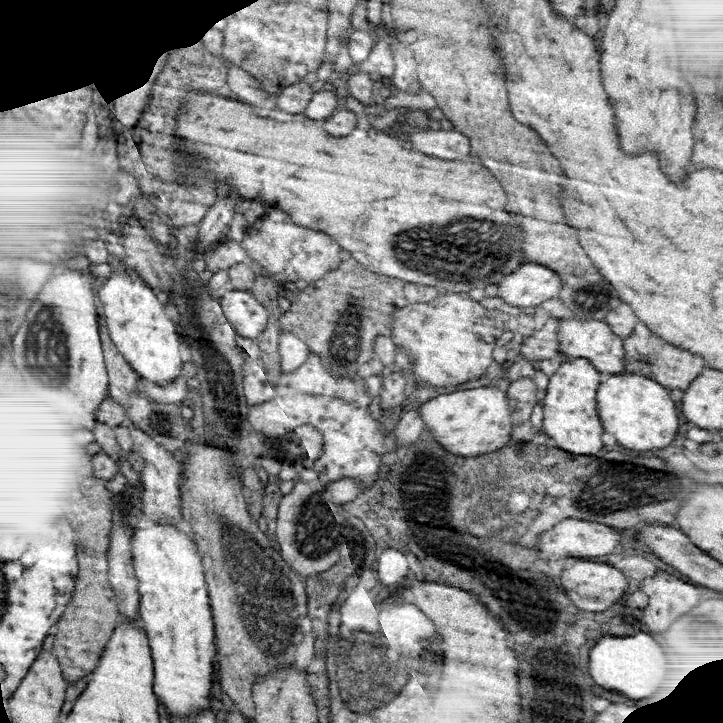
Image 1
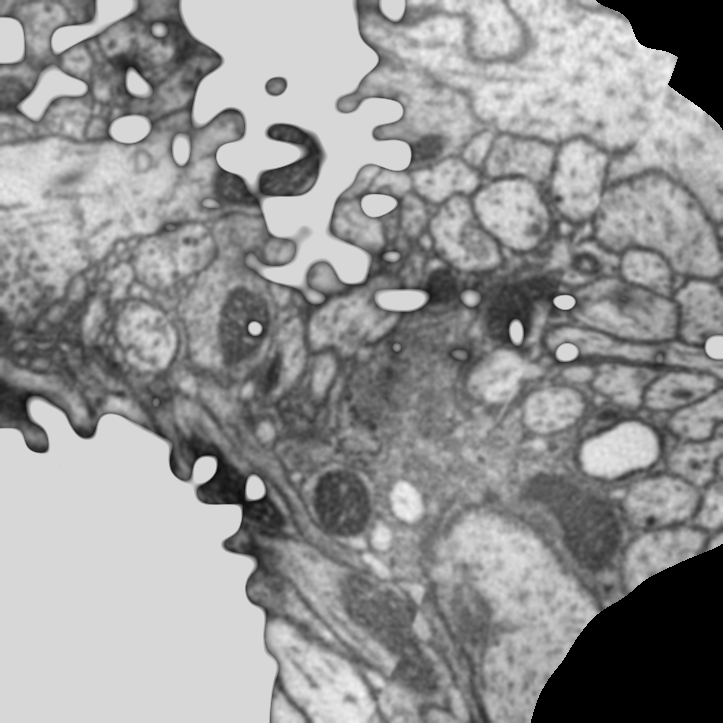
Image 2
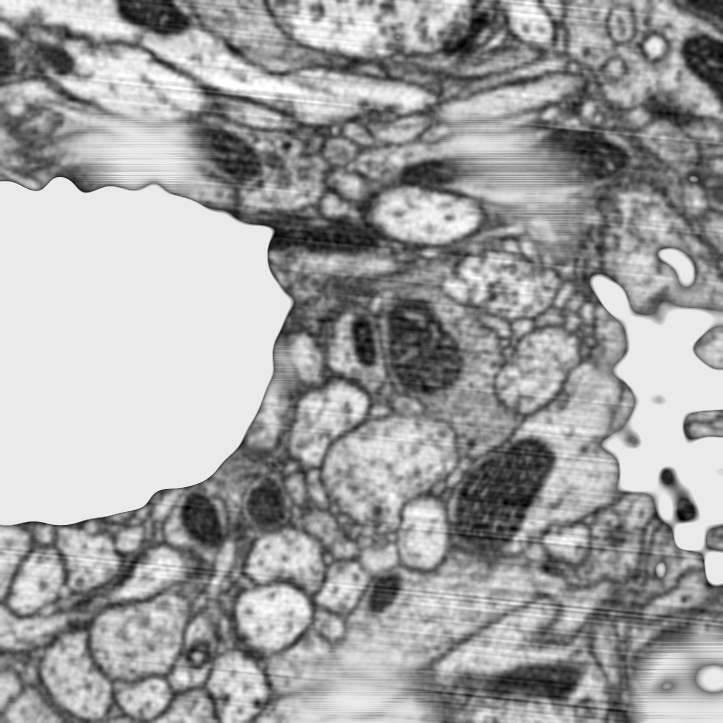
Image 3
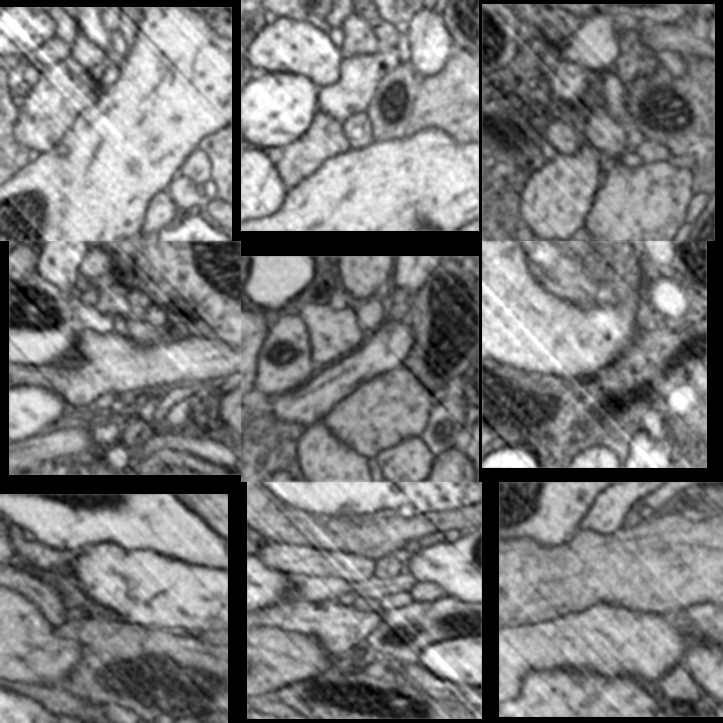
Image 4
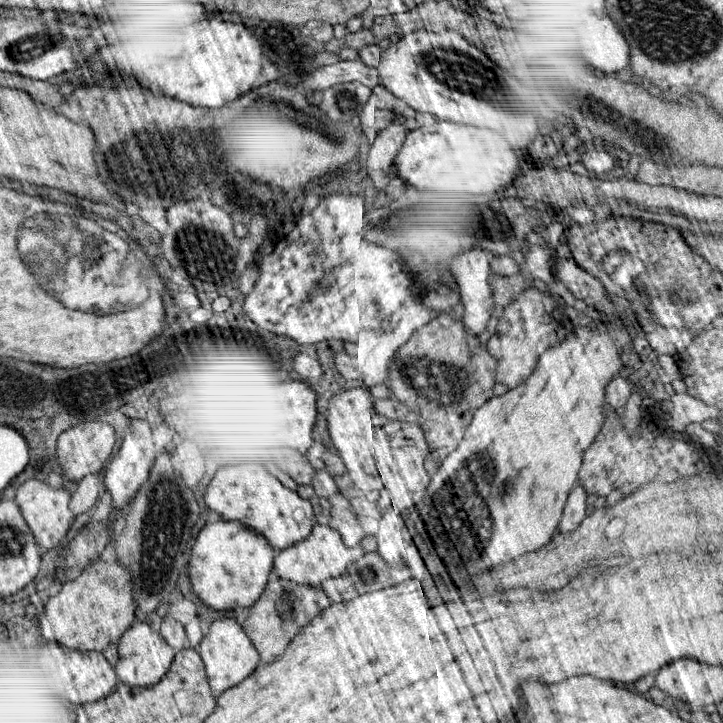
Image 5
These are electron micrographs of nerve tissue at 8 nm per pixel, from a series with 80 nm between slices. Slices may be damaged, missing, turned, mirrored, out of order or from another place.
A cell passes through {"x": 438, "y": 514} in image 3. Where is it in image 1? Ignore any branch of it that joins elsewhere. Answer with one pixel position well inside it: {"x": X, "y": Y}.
{"x": 531, "y": 286}

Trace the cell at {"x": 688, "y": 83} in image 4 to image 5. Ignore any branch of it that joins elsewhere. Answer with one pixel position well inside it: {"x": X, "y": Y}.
{"x": 443, "y": 377}

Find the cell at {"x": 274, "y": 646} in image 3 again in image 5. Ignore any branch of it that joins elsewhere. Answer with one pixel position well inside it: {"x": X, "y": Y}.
{"x": 228, "y": 565}

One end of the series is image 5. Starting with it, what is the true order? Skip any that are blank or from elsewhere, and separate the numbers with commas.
5, 1, 4, 2, 3

